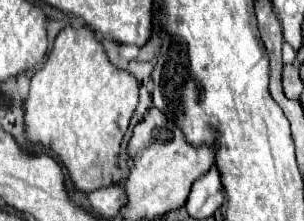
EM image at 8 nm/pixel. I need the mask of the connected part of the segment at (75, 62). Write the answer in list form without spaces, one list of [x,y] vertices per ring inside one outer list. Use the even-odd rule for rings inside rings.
[[[67,26],[57,34],[53,50],[47,56],[43,68],[37,70],[31,78],[29,96],[25,100],[25,142],[27,146],[41,146],[57,154],[59,162],[67,168],[69,178],[79,192],[107,188],[113,184],[111,176],[115,176],[115,182],[119,182],[119,168],[115,164],[115,158],[119,152],[119,142],[129,126],[129,118],[133,116],[137,102],[137,80],[129,72],[123,72],[109,62],[103,46],[95,40],[93,32],[87,26]]]

